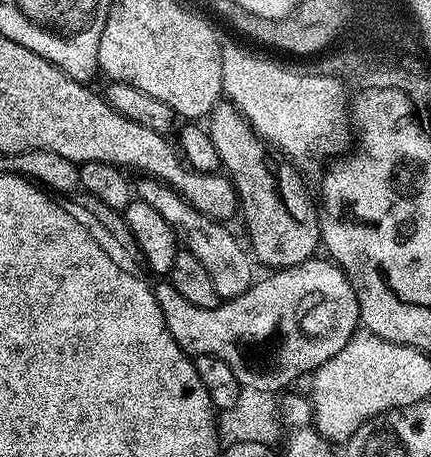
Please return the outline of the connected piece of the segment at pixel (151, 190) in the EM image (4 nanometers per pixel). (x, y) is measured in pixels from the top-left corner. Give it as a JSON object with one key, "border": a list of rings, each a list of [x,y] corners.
{"border":[[[149,176],[139,178],[141,178],[139,182],[136,182],[137,201],[148,204],[154,211],[160,212],[160,216],[164,216],[164,220],[168,220],[168,224],[172,224],[179,243],[188,252],[192,252],[192,256],[196,256],[196,260],[200,260],[200,264],[204,264],[208,276],[212,276],[212,285],[216,287],[218,295],[224,300],[229,300],[245,292],[256,278],[256,273],[254,274],[253,268],[250,267],[252,258],[247,247],[243,243],[242,247],[234,239],[233,232],[218,223],[221,221],[217,217],[192,208],[192,204],[187,202],[182,195],[177,194],[170,187],[170,183]]]}

